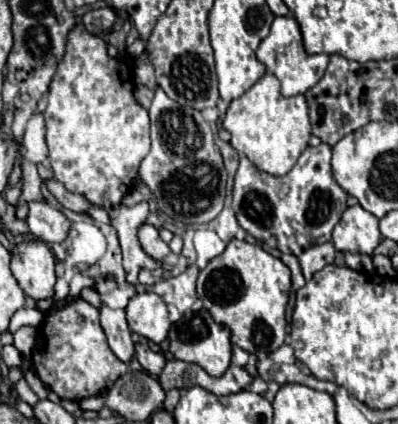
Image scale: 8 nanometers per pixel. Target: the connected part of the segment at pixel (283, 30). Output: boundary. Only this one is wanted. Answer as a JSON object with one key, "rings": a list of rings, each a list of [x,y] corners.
{"rings":[[[276,16],[270,28],[270,34],[260,42],[258,52],[256,52],[258,60],[266,64],[266,70],[270,74],[274,74],[280,84],[282,84],[282,96],[296,96],[296,94],[304,94],[308,88],[312,88],[326,72],[328,66],[328,54],[308,54],[304,50],[302,44],[302,34],[300,34],[300,26],[296,22],[294,16]]]}

